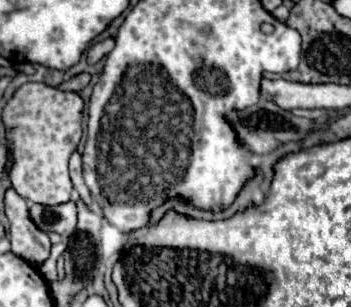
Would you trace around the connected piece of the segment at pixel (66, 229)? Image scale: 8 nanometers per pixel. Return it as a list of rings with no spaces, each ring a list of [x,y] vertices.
[[[69,200],[65,204],[57,206],[43,206],[43,204],[31,204],[29,206],[29,216],[33,216],[33,222],[39,224],[41,220],[41,230],[51,230],[57,234],[73,234],[75,224],[77,224],[77,202]]]

